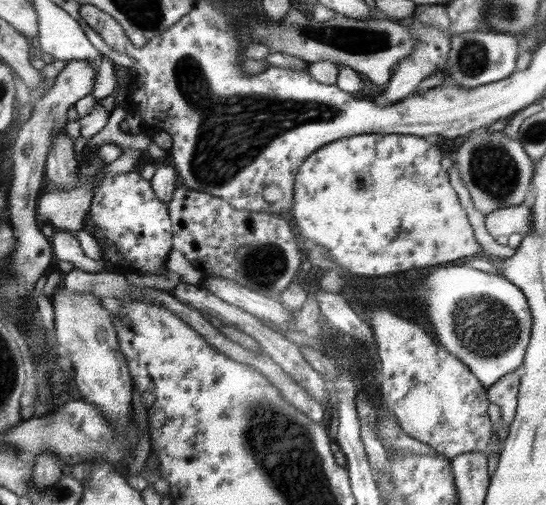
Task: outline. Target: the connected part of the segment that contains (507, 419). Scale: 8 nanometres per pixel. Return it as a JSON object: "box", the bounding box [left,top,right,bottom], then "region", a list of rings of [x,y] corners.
{"box":[487,369,522,426],"region":[[[515,369],[495,381],[487,388],[487,398],[490,403],[501,408],[501,422],[499,425],[509,426],[515,418],[517,408],[517,393],[521,380],[522,369]]]}

